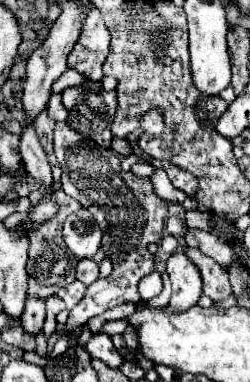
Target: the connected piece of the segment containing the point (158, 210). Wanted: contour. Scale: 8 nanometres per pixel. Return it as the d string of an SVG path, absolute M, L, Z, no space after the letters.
M66 121L56 123L54 129L54 153L62 167L62 189L70 197L82 203L88 209L98 227L102 229L102 247L106 257L112 261L114 271L106 279L94 281L82 301L68 313L66 321L66 339L70 347L78 347L78 335L74 329L82 327L90 317L100 315L106 309L112 309L126 301L140 301L138 281L154 271L154 255L148 251L150 243L162 239L162 229L168 217L164 201L154 193L148 177L136 177L132 171L124 173L120 167L120 155L112 149L98 147L90 139L82 139Z

